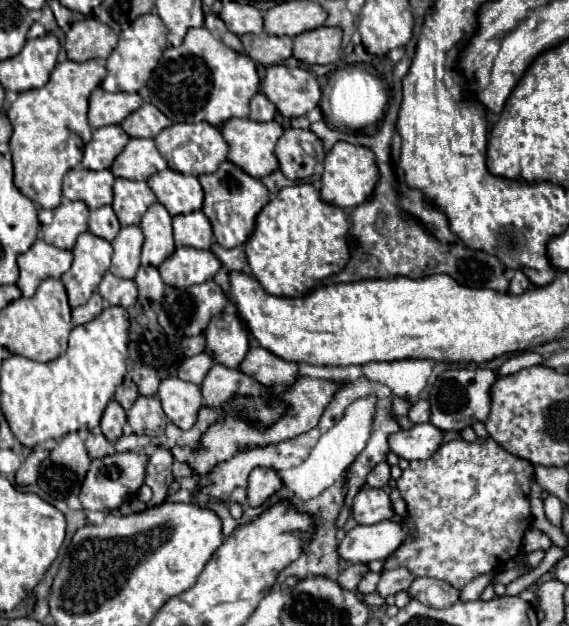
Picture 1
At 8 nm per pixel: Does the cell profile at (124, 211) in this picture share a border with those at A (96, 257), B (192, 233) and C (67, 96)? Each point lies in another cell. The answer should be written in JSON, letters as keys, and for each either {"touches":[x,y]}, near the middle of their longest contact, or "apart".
{"A":"apart","B":"apart","C":"apart"}

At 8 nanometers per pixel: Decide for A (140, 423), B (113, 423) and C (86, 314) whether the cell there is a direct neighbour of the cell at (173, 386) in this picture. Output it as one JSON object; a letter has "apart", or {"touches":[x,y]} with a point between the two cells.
{"A":{"touches":[163,408]},"B":"apart","C":"apart"}

